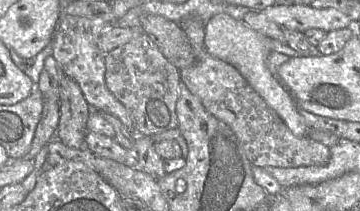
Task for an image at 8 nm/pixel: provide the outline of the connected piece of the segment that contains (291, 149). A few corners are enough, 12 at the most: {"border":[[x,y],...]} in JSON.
{"border":[[179,22],[196,57],[180,80],[261,168],[327,164],[234,66],[206,51],[205,23]]}

